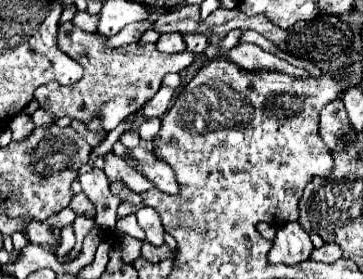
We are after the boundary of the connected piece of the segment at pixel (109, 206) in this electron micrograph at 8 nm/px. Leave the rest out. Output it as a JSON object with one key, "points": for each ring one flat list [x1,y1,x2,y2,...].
{"points":[[93,168,87,174,81,174,79,182,83,186,83,192,95,204,95,210,97,210,95,220,97,220,97,224,101,228,115,228,117,208,119,208,119,204,123,200,121,200,121,196,111,192,107,174,103,170,99,170,99,168]]}

